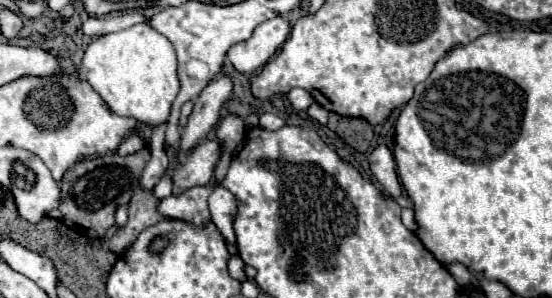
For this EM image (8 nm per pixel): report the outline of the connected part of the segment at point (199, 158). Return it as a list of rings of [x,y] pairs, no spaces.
[[[205,140],[203,144],[197,144],[177,164],[173,172],[173,192],[183,194],[193,186],[207,186],[219,156],[221,156],[221,144],[217,140],[213,142]]]

